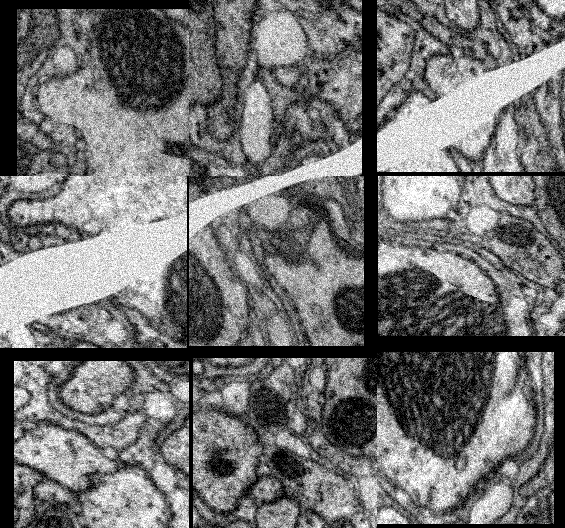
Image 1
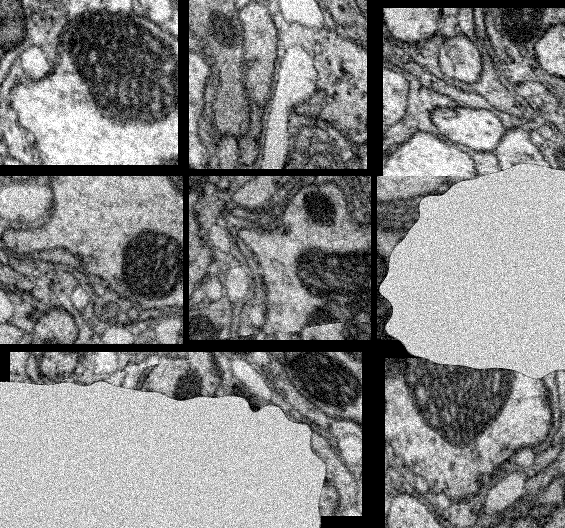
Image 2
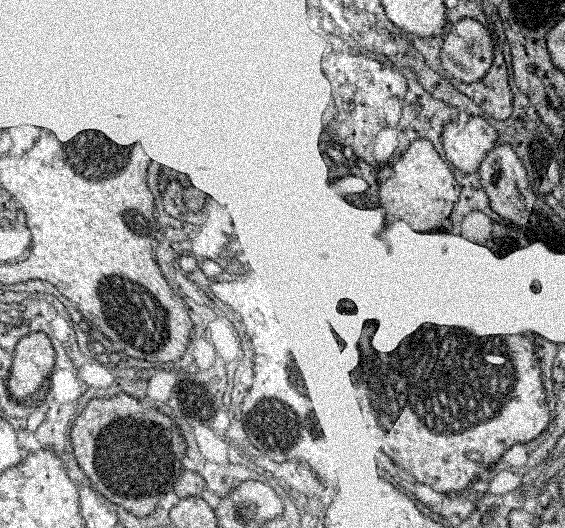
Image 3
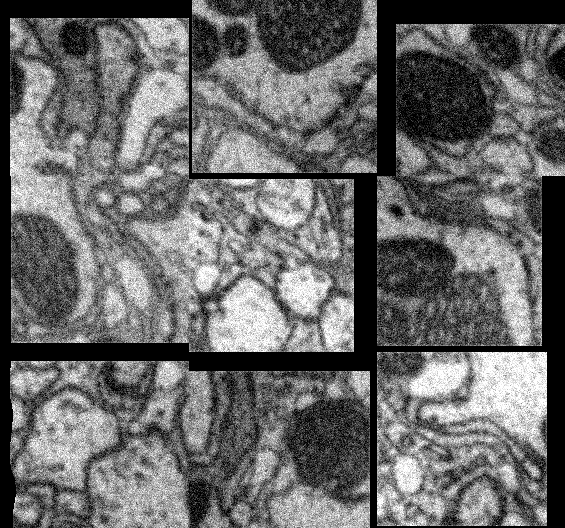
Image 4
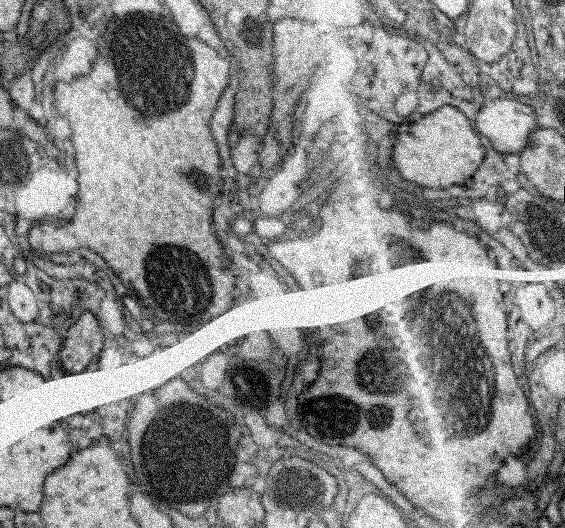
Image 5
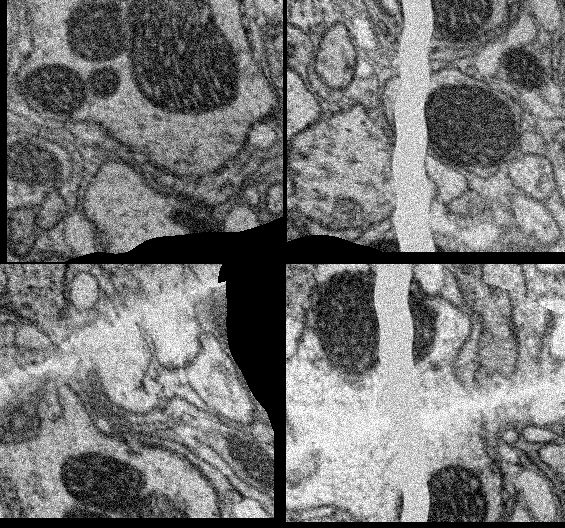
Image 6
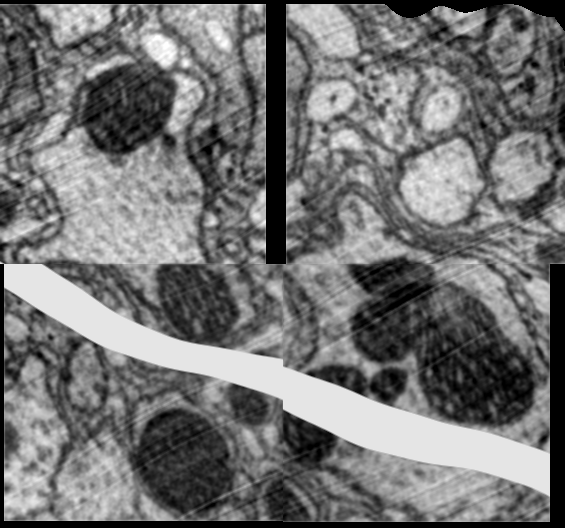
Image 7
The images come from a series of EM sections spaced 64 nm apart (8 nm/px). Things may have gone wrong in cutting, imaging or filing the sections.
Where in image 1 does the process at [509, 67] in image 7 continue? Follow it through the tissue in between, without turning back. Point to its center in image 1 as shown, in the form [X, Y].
[462, 6]

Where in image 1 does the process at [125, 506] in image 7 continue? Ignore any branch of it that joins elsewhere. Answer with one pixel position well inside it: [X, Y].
[126, 513]

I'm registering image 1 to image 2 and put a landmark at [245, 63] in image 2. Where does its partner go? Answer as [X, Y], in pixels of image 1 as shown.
[215, 30]

